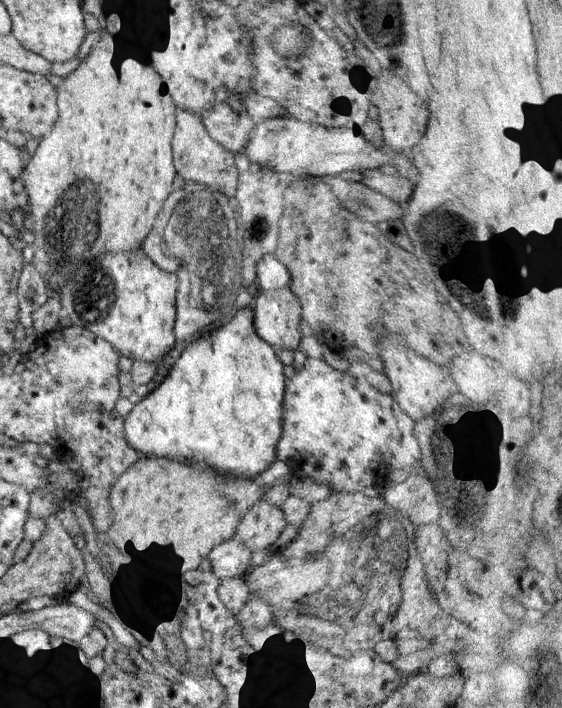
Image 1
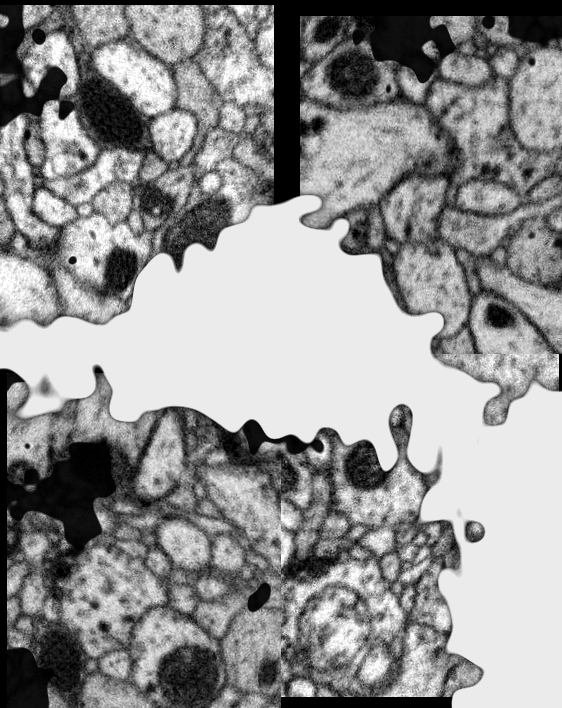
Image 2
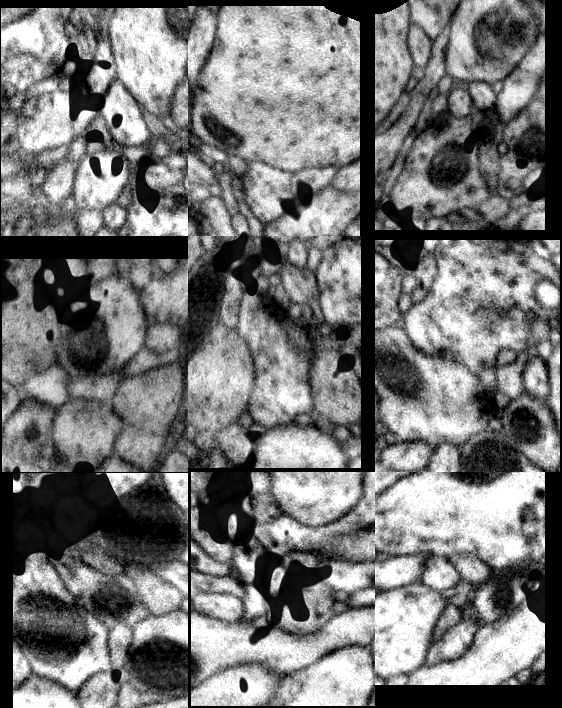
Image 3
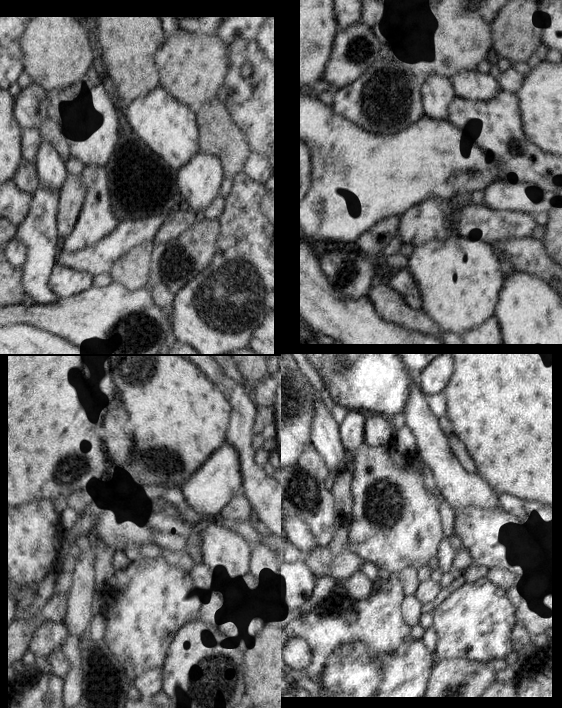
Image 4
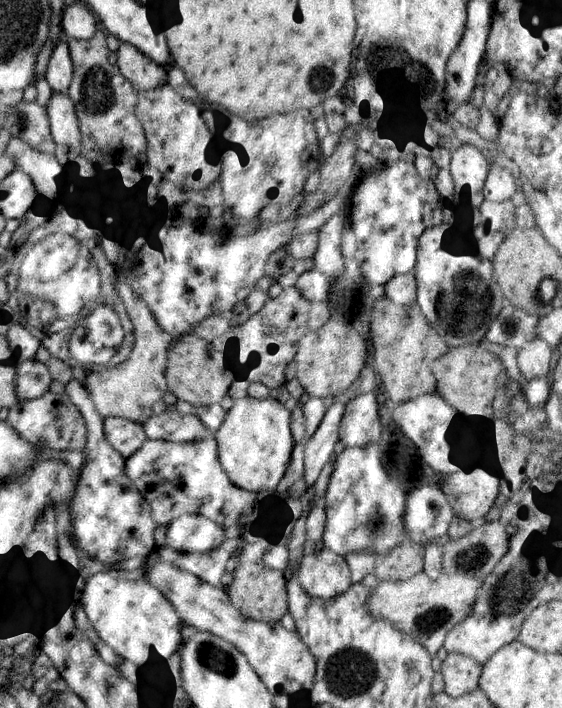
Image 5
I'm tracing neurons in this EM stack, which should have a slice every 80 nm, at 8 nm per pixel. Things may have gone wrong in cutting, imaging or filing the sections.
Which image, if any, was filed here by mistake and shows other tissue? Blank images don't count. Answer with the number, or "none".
1

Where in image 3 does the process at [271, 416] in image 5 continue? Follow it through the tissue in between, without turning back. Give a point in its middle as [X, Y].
[317, 482]

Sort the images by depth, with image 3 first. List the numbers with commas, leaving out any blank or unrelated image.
3, 4, 2, 5

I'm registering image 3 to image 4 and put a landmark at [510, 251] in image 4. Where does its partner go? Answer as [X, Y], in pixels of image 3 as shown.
[357, 628]

